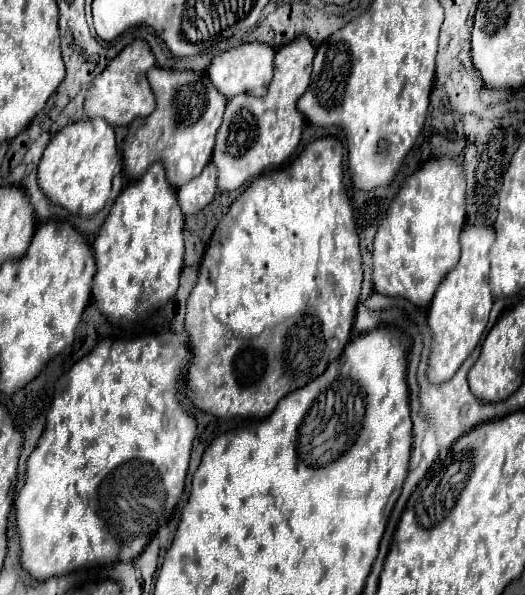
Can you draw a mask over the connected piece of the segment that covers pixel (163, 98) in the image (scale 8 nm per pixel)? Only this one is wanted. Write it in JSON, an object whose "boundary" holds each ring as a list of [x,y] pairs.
{"boundary":[[[150,68],[148,82],[156,96],[156,110],[146,118],[136,118],[124,138],[124,174],[138,180],[148,166],[162,162],[166,180],[178,188],[202,172],[212,158],[216,132],[222,124],[226,98],[214,88],[206,72],[178,72],[168,68]]]}

